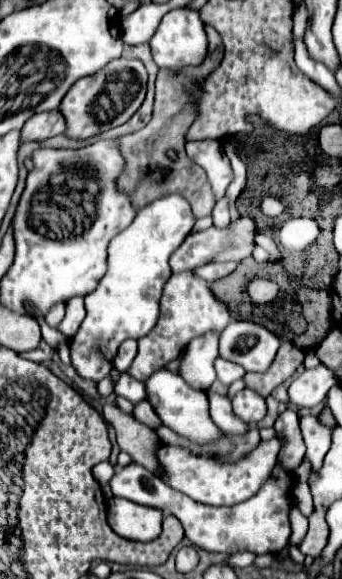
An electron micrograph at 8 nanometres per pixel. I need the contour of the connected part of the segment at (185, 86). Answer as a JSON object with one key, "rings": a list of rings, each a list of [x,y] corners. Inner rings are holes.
{"rings":[[[205,26],[205,32],[209,36],[209,52],[207,52],[205,60],[201,62],[201,66],[197,68],[197,74],[187,78],[185,76],[187,68],[183,68],[181,72],[159,72],[157,80],[155,80],[155,104],[153,104],[151,122],[145,128],[141,128],[139,132],[121,136],[117,140],[121,156],[125,156],[125,168],[123,168],[121,176],[117,178],[117,190],[127,192],[135,210],[141,210],[143,206],[147,206],[149,202],[153,202],[157,198],[163,198],[169,194],[181,194],[191,204],[195,218],[211,216],[211,210],[215,204],[211,186],[207,182],[205,172],[187,158],[185,138],[183,138],[187,128],[195,120],[193,100],[197,98],[199,90],[193,90],[193,86],[199,86],[199,80],[203,80],[223,60],[221,36],[211,26]],[[169,150],[173,150],[177,154],[175,160],[171,160],[167,156]]]}

